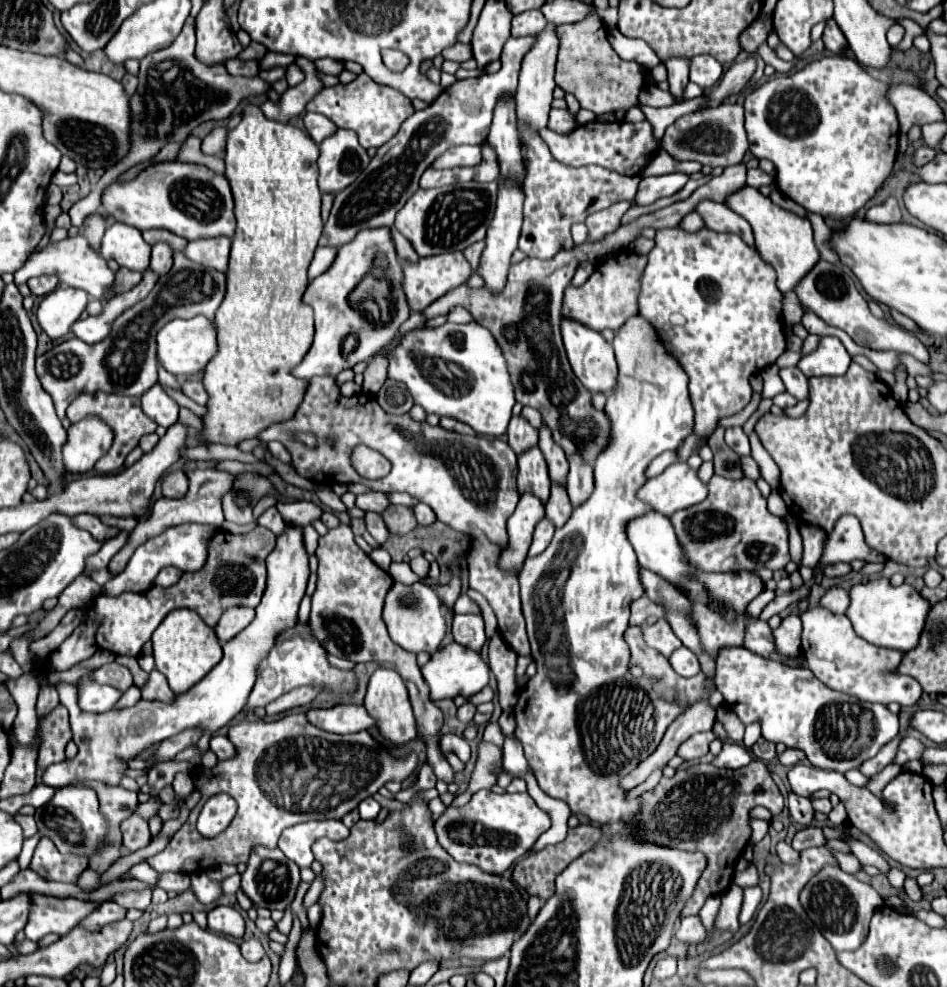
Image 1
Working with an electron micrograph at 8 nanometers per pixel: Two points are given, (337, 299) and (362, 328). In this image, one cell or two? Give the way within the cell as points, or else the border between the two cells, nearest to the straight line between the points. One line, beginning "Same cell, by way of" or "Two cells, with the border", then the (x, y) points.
Same cell, by way of (348, 314)

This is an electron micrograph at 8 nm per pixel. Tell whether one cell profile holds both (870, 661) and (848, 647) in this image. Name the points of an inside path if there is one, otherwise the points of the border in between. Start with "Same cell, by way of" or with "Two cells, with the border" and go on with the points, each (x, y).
Same cell, by way of (859, 657)

